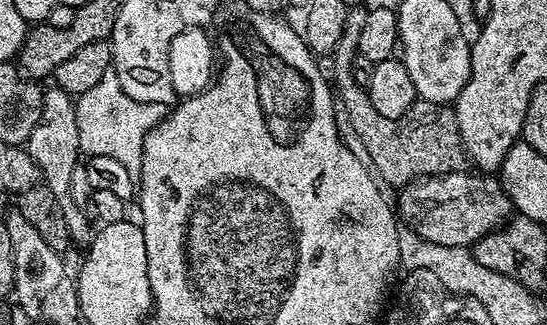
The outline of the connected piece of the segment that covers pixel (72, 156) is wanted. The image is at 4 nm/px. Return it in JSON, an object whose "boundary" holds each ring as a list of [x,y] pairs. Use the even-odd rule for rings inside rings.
{"boundary":[[[56,88],[46,89],[44,95],[45,109],[41,112],[41,119],[35,128],[35,132],[31,132],[27,143],[27,151],[38,168],[41,169],[44,189],[53,194],[59,204],[64,229],[69,229],[69,234],[75,241],[85,244],[91,238],[91,229],[89,230],[90,215],[84,209],[77,207],[69,195],[71,174],[79,165],[77,156],[79,157],[82,153],[79,142],[79,129],[76,128],[75,102],[65,91]]]}

